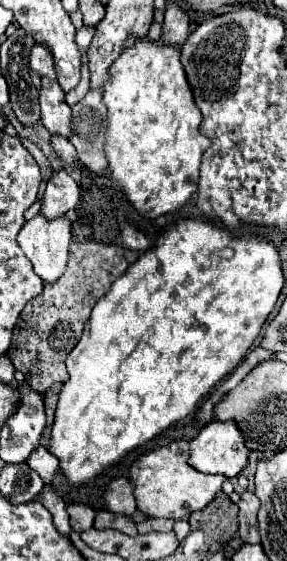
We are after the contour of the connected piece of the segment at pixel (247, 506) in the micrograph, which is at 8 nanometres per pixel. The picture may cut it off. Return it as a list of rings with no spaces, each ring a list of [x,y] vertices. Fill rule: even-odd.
[[[245,491],[239,501],[239,535],[243,543],[259,543],[257,513],[259,513],[257,495]]]

